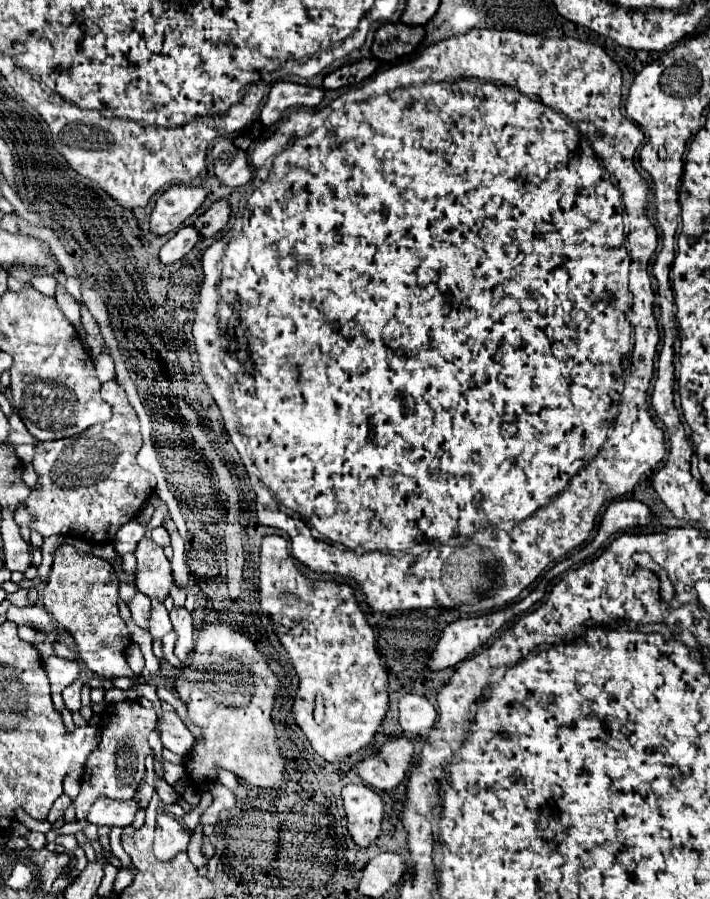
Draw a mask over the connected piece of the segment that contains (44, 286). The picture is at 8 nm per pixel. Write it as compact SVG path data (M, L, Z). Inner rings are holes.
M50 275L34 276L30 281L30 285L37 291L41 292L42 294L54 297L57 281L51 280L51 277L53 276Z

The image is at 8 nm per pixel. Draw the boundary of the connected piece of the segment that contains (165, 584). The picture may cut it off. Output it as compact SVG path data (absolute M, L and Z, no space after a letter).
M143 538L135 550L137 570L135 586L141 594L157 600L165 600L171 592L171 564L163 554L163 548L157 546L151 538Z

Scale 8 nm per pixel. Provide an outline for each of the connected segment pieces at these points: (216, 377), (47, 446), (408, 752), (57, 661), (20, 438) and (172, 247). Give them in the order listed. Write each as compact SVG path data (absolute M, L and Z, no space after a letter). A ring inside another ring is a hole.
M473 28L473 30L469 30L469 32L467 32L467 34L461 34L461 36L451 36L451 38L447 38L447 40L441 40L441 42L435 42L435 44L431 44L431 46L427 46L427 48L425 48L425 50L423 50L423 52L421 52L421 54L417 54L417 56L415 56L415 58L413 58L413 60L409 60L409 62L401 62L401 63L399 63L399 64L397 64L397 65L395 65L395 66L391 66L391 68L387 68L387 70L383 70L383 71L382 71L382 72L377 72L377 74L375 74L375 76L371 76L371 78L368 78L368 79L365 79L365 80L364 80L364 81L363 81L363 82L362 82L362 84L359 84L359 86L358 86L358 85L356 85L356 86L355 86L355 87L353 87L353 88L350 88L350 89L349 89L349 90L348 90L348 91L347 91L347 92L346 92L346 93L344 93L344 94L343 94L343 95L341 95L341 96L340 96L340 97L338 97L338 99L336 99L336 100L334 100L334 101L333 101L333 102L332 102L332 103L331 103L331 104L330 104L330 105L331 105L331 108L332 108L332 112L331 112L331 114L329 114L329 116L327 116L327 122L323 122L323 124L315 124L315 122L303 122L303 116L291 116L291 114L297 114L297 112L303 112L303 111L305 111L305 109L298 109L298 110L292 110L292 111L289 111L289 112L287 112L287 113L286 113L286 114L285 114L285 115L284 115L284 119L283 119L283 121L282 121L282 122L281 122L281 123L280 123L280 124L279 124L279 126L278 126L278 127L277 127L277 128L276 128L276 129L275 129L275 131L274 131L274 132L273 132L273 134L271 134L271 135L270 135L270 136L269 136L269 137L267 137L267 138L266 138L266 139L264 139L264 140L263 140L263 141L262 141L262 140L261 140L261 143L260 143L260 144L259 144L259 145L260 145L260 148L259 148L259 149L255 149L255 150L254 150L254 151L253 151L253 152L252 152L252 153L253 153L253 156L252 156L252 162L253 162L253 164L256 164L256 166L261 166L261 164L262 164L262 162L263 162L263 163L264 163L264 161L266 161L266 160L267 160L267 159L269 159L269 158L271 158L271 157L273 157L273 156L275 156L275 158L273 158L273 164L271 164L271 170L269 170L269 176L267 176L267 180L265 180L265 182L263 182L263 184L261 184L261 186L259 186L259 194L253 194L253 196L251 196L251 198L249 198L249 202L247 202L247 208L245 208L245 212L243 212L243 228L241 228L241 232L239 232L239 234L237 234L237 236L235 236L235 238L231 238L231 240L230 240L230 238L229 238L229 237L228 237L228 236L226 236L226 235L225 235L225 236L224 236L224 237L222 237L222 238L221 238L221 240L217 240L217 241L215 241L215 242L213 242L213 243L212 243L212 244L211 244L211 245L210 245L210 246L209 246L209 247L208 247L208 248L207 248L207 249L206 249L206 250L205 250L205 252L204 252L204 254L203 254L203 256L202 256L202 259L201 259L201 264L202 264L202 268L203 268L203 273L204 273L204 279L203 279L203 281L202 281L202 284L201 284L201 286L200 286L200 290L199 290L199 306L197 306L197 310L195 310L195 320L193 320L193 328L191 328L191 330L193 330L193 346L195 346L195 352L197 352L197 356L199 356L199 368L201 368L201 376L203 376L203 380L205 380L205 384L207 384L207 388L209 388L209 392L211 392L211 394L213 394L213 398L215 398L215 402L217 402L217 406L219 406L219 410L221 410L221 416L223 416L223 422L225 422L225 430L227 430L227 434L229 434L229 438L231 438L231 442L233 442L233 444L235 444L235 448L237 448L237 452L239 452L239 455L240 455L240 458L241 458L241 461L242 461L242 463L243 463L243 465L244 465L244 466L246 466L246 467L245 467L245 469L246 469L246 471L247 471L247 473L248 473L248 474L249 474L249 478L250 478L250 482L251 482L251 485L252 485L252 489L253 489L253 491L255 491L255 493L256 493L256 494L255 494L255 510L257 510L257 520L259 520L259 524L263 524L263 526L273 526L273 528L277 528L277 530L283 530L283 532L287 532L287 534L289 534L289 538L291 538L291 544L293 544L293 556L295 556L295 558L297 558L297 560L299 560L299 562L301 562L301 564L305 564L305 566L307 566L307 568L309 568L309 570L313 570L313 572L315 572L315 574L319 574L319 576L323 576L323 574L333 574L333 576L341 576L341 578L353 578L353 580L355 580L355 582L357 582L357 584L359 584L359 588L361 588L361 592L363 592L363 594L365 594L365 602L367 602L367 604L369 604L369 606L371 606L371 608L373 608L373 610L375 610L375 612L397 612L397 610L419 610L419 608L455 608L455 610L459 610L459 612L463 612L463 614L475 614L475 612L487 612L487 610L499 610L499 608L503 608L503 606L507 606L507 604L511 604L511 602L513 602L513 601L514 601L514 600L515 600L515 599L516 599L516 598L517 598L517 597L518 597L518 596L519 596L519 595L520 595L520 594L521 594L521 592L523 592L523 590L525 590L525 588L527 588L527 586L529 586L529 584L531 584L531 582L533 582L533 580L535 580L535 578L538 578L538 577L539 577L539 576L540 576L540 575L541 575L541 574L542 574L542 573L543 573L543 572L544 572L544 570L545 570L545 569L546 569L546 568L547 568L547 567L548 567L548 566L549 566L549 565L551 565L551 564L553 564L553 562L557 562L557 561L559 561L559 560L561 560L561 558L565 558L565 556L567 556L567 554L569 554L569 552L573 552L573 550L575 550L575 548L577 548L577 546L581 546L581 544L583 544L583 542L585 542L585 540L587 540L587 538L589 538L589 534L591 534L591 530L593 530L593 526L595 526L595 516L597 516L597 512L599 512L599 508L601 508L601 506L603 506L603 504L605 504L605 502L607 502L607 500L611 500L611 498L617 498L617 496L623 496L623 494L625 494L625 492L631 492L631 490L633 490L633 488L635 488L635 484L637 484L637 482L639 482L639 480L641 480L641 476L643 476L643 474L647 474L647 472L651 472L651 470L653 470L653 468L655 468L655 466L657 466L657 464L659 464L659 462L661 462L661 460L663 460L663 456L665 456L665 440L663 440L663 430L659 430L659 428L657 428L657 426L655 426L655 422L653 422L653 418L651 418L651 414L649 414L649 406L647 406L647 388L649 388L649 382L651 382L651 378L653 378L653 356L655 356L655 350L657 350L657 342L659 342L659 330L657 330L657 318L655 318L655 316L653 316L653 302L655 302L655 294L653 294L653 288L651 288L651 278L649 278L649 272L647 272L647 266L649 266L649 260L651 260L651 256L653 256L653 252L655 252L655 248L657 248L657 230L655 230L655 228L653 228L653 224L651 224L651 222L649 222L649 218L647 218L647 216L645 216L645 206L647 206L647 196L649 196L649 188L647 188L647 184L645 184L645 180L643 180L643 178L641 178L641 174L639 174L639 172L637 172L637 170L635 170L635 164L633 164L633 156L635 156L635 150L637 150L637 148L639 148L639 146L641 146L641 144L643 144L643 140L645 140L645 136L643 136L643 132L641 132L641 128L639 128L639 126L637 126L637 124L635 124L635 122L631 122L631 120L625 120L625 118L623 118L623 114L621 114L621 70L619 70L619 66L617 66L617 64L615 64L615 62L613 62L613 60L611 60L611 58L609 58L609 56L607 56L607 52L605 52L605 50L604 50L604 49L603 49L603 48L602 48L602 47L600 47L600 46L598 46L598 45L595 45L595 44L589 44L589 42L581 42L581 40L575 40L575 38L541 38L541 36L533 36L533 34L525 34L525 33L523 33L523 32L517 32L517 30L501 30L501 32L500 32L500 31L499 31L499 30L481 30L481 28ZM459 78L479 78L479 80L489 80L489 82L471 82L471 80L459 80ZM607 172L613 172L613 174L615 174L615 178L617 178L617 182L619 182L619 190L621 190L621 194L623 194L623 200L621 200L621 194L619 194L619 190L617 190L617 188L615 188L615 184L613 184L613 182L611 182L611 174L607 174ZM501 182L511 182L511 192L509 192L509 190L507 190L507 192L505 192L505 188L501 188ZM623 202L625 202L625 212L627 212L627 216L629 216L629 234L627 234L627 244L625 244L625 246L627 246L627 252L625 252L625 246L623 246L623 242L625 242L625 234L623 234ZM627 274L629 274L629 282L628 282L628 289L629 289L629 290L631 290L631 294L633 294L633 300L631 300L631 305L630 305L630 312L629 312L629 313L628 313L628 320L629 320L629 322L630 322L630 324L631 324L631 326L629 326L629 322L627 322L627 310L629 310L629 290L627 290ZM629 350L631 350L631 353L630 353L630 364L631 364L631 367L629 367L629 369L630 369L630 370L629 370L629 371L630 371L630 373L631 373L631 375L630 375L630 376L627 376L627 377L626 377L626 379L625 379L625 368L627 368L627 356L629 356ZM477 532L481 532L481 534L485 534L485 538L483 538L483 536L479 536L479 546L467 546L467 548L465 548L465 546L459 546L459 544L463 544L463 542L467 542L467 538L469 538L469 536L473 536L473 534L477 534ZM411 546L413 546L413 548L417 548L417 546L437 546L437 548L433 548L433 550L429 550L429 552L425 552L425 554L419 554L419 556L415 556L415 558L413 558L413 556L411 556L411 554L405 554L405 552L406 552L406 551L408 551L408 550L413 550L413 548L411 548Z
M109 380L101 386L101 396L113 412L109 422L95 424L75 438L39 442L35 446L33 468L39 480L33 494L15 508L19 526L29 526L43 538L65 534L91 544L109 544L119 526L133 520L153 494L155 476L135 460L141 448L139 418L125 390Z
M393 738L379 746L379 750L355 764L363 782L377 790L393 790L405 778L413 762L413 744L407 738Z
M49 656L43 660L43 670L49 676L51 692L63 692L77 676L79 676L79 664L73 660Z
M13 412L11 416L7 416L9 420L9 430L11 430L11 444L19 446L19 444L37 444L37 440L27 432L27 428L23 426L21 418Z
M185 226L181 228L167 244L163 244L163 248L159 250L159 260L161 264L173 264L177 260L181 260L197 242L201 240L201 236L197 234L197 230L193 226Z

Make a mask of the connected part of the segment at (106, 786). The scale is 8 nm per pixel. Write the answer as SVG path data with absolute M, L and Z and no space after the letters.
M133 700L107 704L103 708L99 720L101 742L85 762L85 770L81 776L81 790L79 796L75 798L77 820L85 820L87 810L99 796L111 796L115 800L123 800L125 796L135 796L145 776L145 756L151 752L147 744L147 736L153 732L155 724L157 724L155 710L143 708Z

